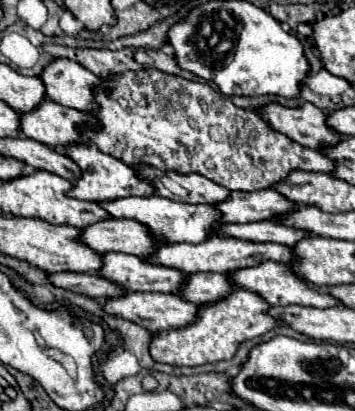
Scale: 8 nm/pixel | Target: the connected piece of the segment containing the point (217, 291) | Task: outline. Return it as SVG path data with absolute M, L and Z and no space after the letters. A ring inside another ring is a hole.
M190 274L188 286L178 290L180 298L188 298L188 302L214 302L234 290L228 274Z

